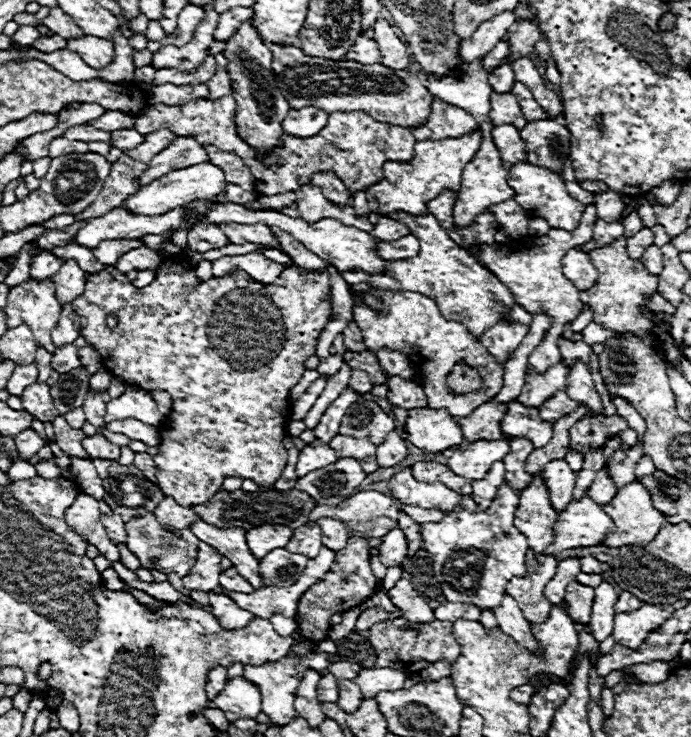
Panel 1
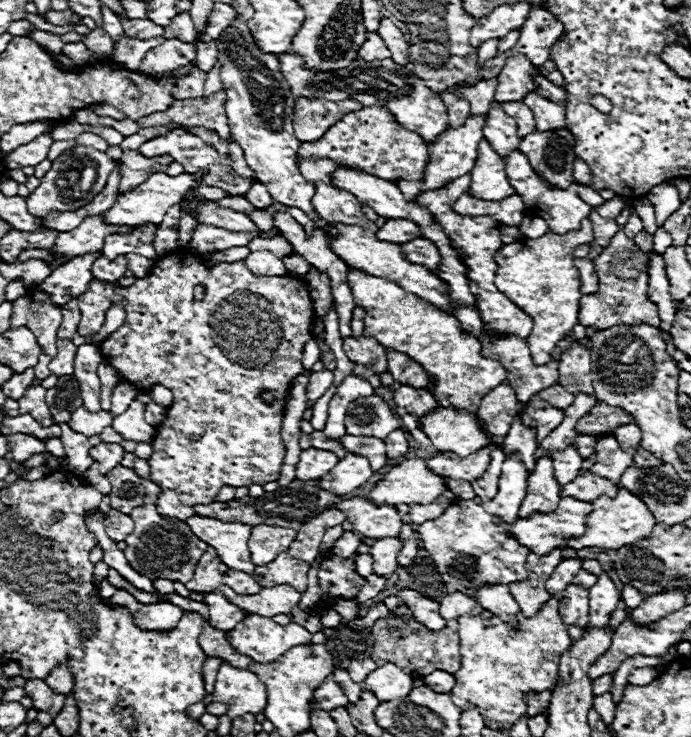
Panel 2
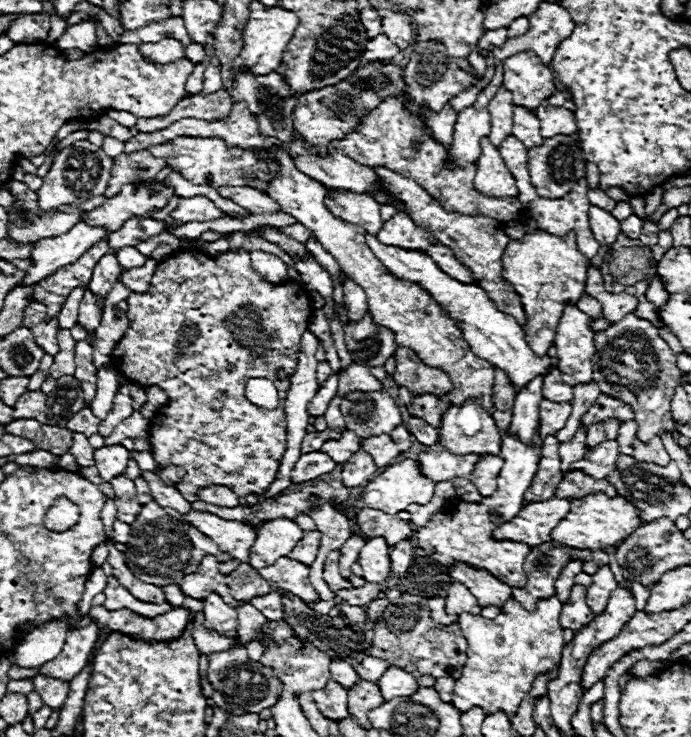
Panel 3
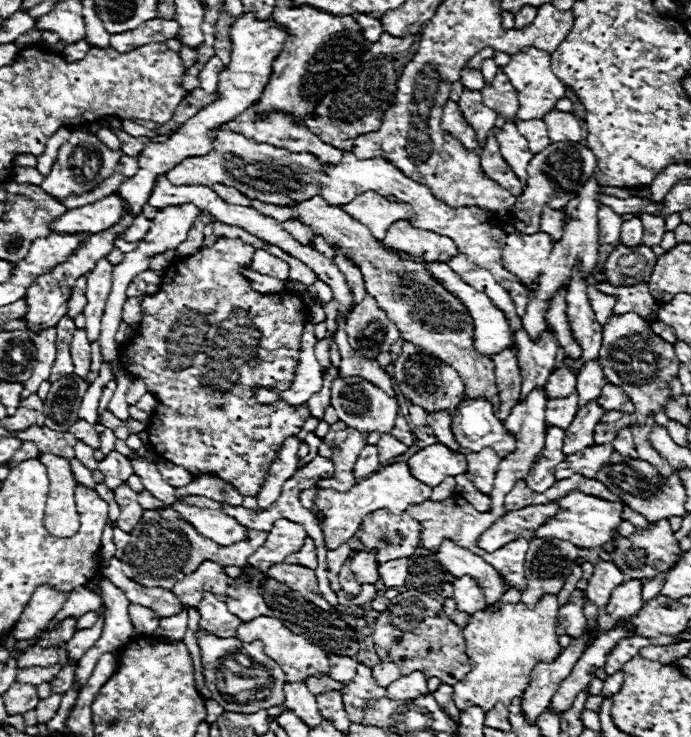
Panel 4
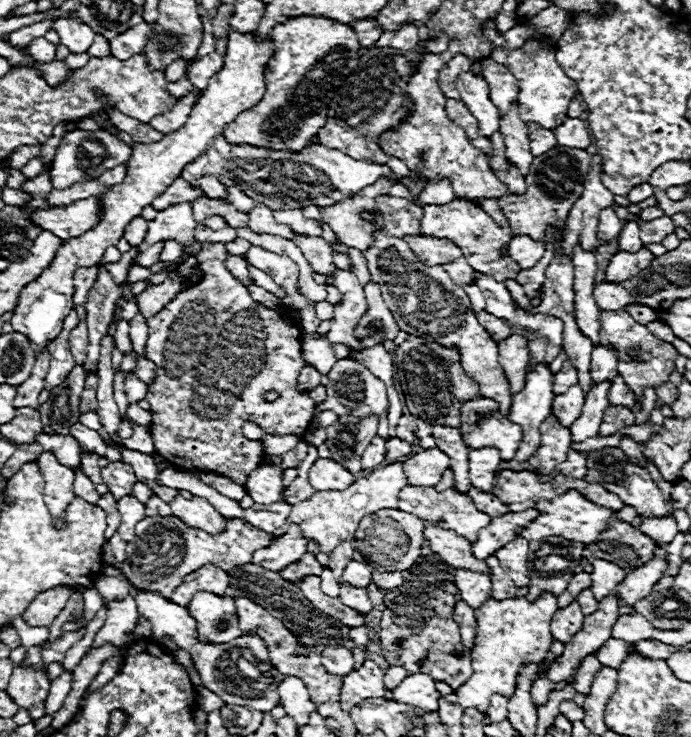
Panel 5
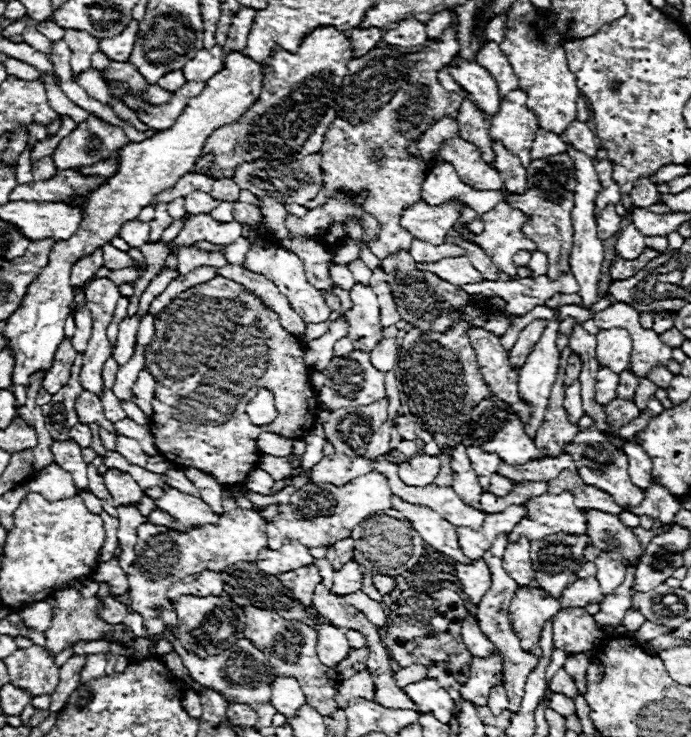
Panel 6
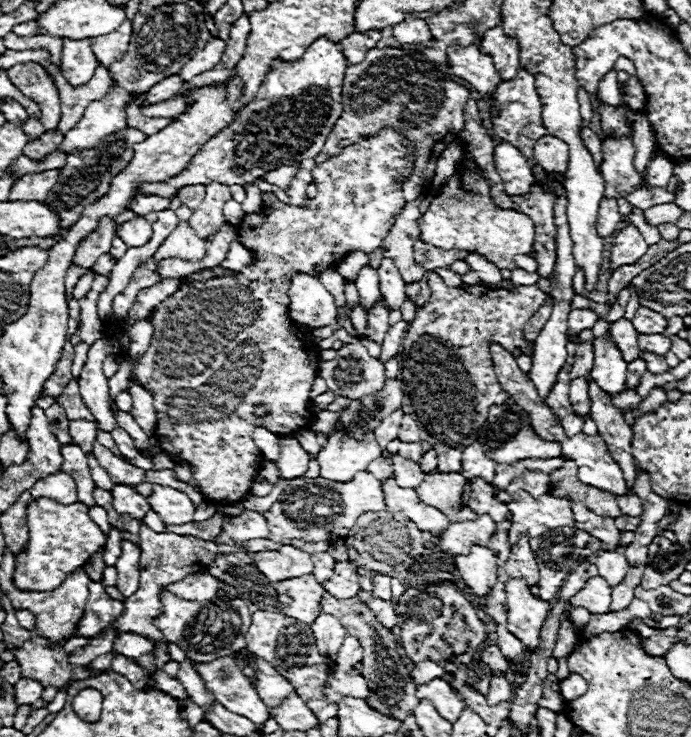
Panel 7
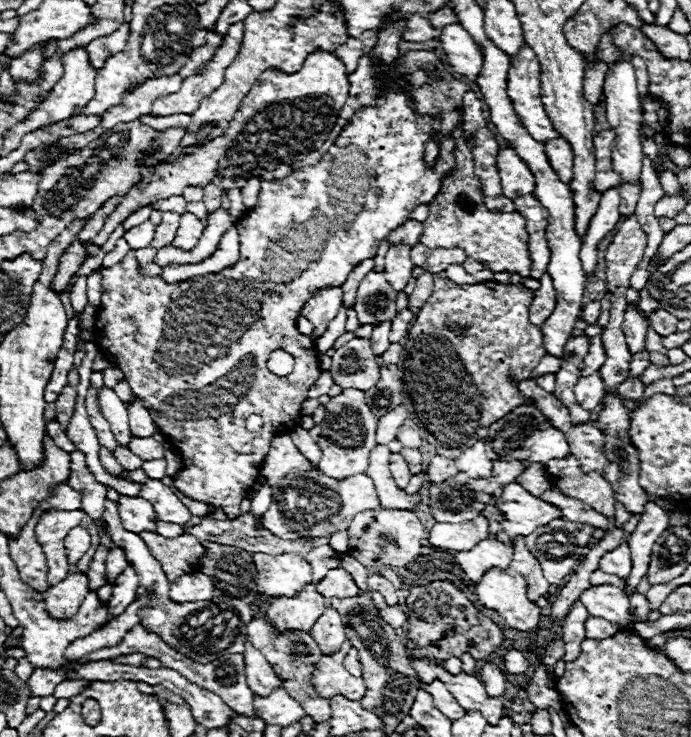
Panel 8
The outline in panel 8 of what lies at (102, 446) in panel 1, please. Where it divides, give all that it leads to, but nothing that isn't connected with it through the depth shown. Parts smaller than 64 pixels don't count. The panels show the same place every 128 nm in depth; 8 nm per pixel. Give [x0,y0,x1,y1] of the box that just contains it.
[118,496,156,532]

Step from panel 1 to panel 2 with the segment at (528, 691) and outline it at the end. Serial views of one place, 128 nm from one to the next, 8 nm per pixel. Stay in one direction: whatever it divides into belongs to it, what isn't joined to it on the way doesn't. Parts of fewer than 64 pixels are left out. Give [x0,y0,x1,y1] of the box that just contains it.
[524,692,550,716]

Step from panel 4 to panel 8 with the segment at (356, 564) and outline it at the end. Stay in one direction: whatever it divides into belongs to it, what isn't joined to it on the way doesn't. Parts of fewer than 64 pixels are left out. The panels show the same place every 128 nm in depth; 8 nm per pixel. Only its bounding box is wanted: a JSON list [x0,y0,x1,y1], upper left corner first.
[316,568,360,598]

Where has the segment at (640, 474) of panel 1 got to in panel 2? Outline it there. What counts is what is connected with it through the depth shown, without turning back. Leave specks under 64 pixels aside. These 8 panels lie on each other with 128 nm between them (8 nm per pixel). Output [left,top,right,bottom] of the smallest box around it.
[634,448,662,468]

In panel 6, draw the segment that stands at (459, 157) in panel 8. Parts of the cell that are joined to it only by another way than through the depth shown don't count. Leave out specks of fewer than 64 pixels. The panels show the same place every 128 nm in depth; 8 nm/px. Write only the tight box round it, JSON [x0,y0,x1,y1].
[400,202,536,276]

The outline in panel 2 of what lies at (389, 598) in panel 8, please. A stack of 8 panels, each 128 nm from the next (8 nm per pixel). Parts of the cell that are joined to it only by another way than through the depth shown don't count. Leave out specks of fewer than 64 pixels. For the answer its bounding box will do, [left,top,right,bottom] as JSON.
[398,522,418,566]

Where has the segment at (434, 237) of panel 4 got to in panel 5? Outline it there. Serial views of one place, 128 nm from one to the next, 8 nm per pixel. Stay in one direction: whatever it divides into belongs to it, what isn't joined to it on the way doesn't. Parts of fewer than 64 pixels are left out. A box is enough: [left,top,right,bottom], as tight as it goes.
[402,234,462,266]

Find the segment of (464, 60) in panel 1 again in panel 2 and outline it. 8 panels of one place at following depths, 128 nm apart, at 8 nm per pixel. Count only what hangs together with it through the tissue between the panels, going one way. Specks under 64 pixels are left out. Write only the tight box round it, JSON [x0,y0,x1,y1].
[470,2,530,50]

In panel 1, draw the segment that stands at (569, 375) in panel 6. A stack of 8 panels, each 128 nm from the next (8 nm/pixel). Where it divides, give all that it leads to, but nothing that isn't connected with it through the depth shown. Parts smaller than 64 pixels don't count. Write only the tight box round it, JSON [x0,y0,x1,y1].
[540,392,578,422]

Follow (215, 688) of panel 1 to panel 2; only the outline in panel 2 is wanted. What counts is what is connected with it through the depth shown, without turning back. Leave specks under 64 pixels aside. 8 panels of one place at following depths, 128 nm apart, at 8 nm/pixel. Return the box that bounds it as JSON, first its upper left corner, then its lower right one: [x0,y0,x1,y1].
[204,658,222,694]

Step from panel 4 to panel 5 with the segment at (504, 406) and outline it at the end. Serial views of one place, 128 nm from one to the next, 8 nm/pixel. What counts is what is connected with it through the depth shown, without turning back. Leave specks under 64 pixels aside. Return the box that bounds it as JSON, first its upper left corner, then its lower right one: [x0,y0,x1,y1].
[498,336,528,394]

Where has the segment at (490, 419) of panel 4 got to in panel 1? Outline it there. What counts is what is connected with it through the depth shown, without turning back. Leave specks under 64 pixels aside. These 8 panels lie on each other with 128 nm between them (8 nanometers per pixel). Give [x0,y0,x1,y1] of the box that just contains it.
[404,410,462,452]

